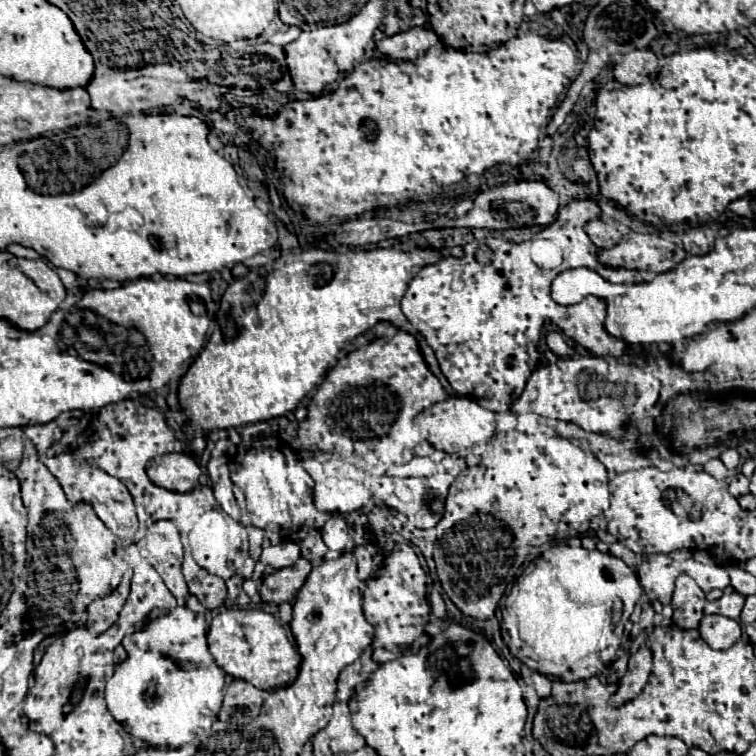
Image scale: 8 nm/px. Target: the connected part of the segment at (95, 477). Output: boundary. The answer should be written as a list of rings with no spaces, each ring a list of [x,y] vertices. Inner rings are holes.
[[[59,455],[53,457],[49,461],[51,465],[51,473],[53,477],[61,483],[61,489],[65,493],[65,497],[71,503],[77,501],[89,501],[89,505],[93,507],[93,513],[107,525],[107,529],[111,533],[115,533],[121,539],[133,539],[135,531],[137,531],[137,517],[135,517],[135,507],[133,501],[127,493],[127,489],[123,487],[123,483],[115,477],[107,477],[105,473],[93,473],[93,471],[77,471],[75,469],[75,459],[73,455]]]

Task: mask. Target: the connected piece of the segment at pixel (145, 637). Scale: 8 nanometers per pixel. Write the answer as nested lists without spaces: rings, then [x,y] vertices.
[[[179,605],[177,609],[173,609],[167,615],[159,615],[159,617],[153,617],[153,619],[143,621],[131,635],[125,635],[123,637],[121,645],[123,645],[123,649],[127,653],[127,659],[113,667],[111,677],[105,681],[105,693],[103,693],[105,705],[107,705],[107,709],[111,711],[111,715],[115,717],[117,723],[121,723],[131,735],[143,739],[145,743],[149,743],[153,747],[185,747],[185,745],[189,745],[191,741],[195,741],[199,737],[199,731],[205,733],[205,731],[211,729],[213,721],[219,717],[219,713],[223,709],[223,699],[225,699],[225,691],[227,691],[227,675],[223,673],[223,669],[219,669],[213,663],[213,659],[211,659],[211,655],[207,651],[207,623],[205,623],[205,615],[197,615],[197,613],[189,611],[187,607],[181,607]]]

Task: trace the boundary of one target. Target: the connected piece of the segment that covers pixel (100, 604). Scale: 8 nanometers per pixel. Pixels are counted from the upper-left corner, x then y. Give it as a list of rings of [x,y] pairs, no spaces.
[[[131,569],[125,571],[119,587],[113,593],[89,603],[89,607],[87,607],[87,629],[91,633],[101,633],[111,623],[115,623],[115,619],[121,611],[121,605],[125,601],[125,595],[129,591],[129,583],[131,583]]]

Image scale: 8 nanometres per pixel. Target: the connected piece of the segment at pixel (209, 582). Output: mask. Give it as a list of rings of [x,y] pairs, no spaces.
[[[207,569],[204,570],[189,581],[189,589],[195,597],[199,597],[205,603],[207,609],[217,609],[227,599],[227,585],[221,577],[217,577],[219,575],[211,571],[207,573]]]

